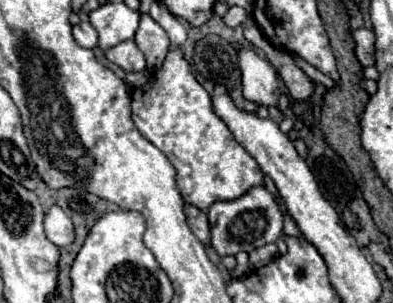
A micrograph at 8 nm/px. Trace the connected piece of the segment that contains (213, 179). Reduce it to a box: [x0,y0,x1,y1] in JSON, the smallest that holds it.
[133,48,263,212]

